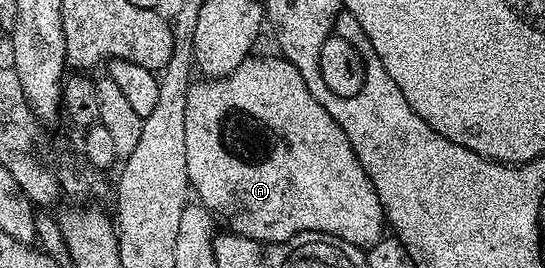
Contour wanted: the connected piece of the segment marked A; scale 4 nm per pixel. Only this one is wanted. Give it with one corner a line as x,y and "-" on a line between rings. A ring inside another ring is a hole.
247,57
235,71
222,78
207,78
204,83
195,82
187,94
187,111
184,117
184,149
187,150
187,177
193,194
198,194
197,202
202,204
215,216
223,215
231,232
255,239
261,243
279,243
291,239
305,231
319,231
325,235
335,235
352,245
363,249
374,247
383,239
387,230
386,215
380,205
380,195
372,185
368,173
364,173
364,165
356,157
344,129
340,129
334,120
331,108
325,102
317,99
311,87
304,83
304,79
296,66
283,57
276,59
254,59

